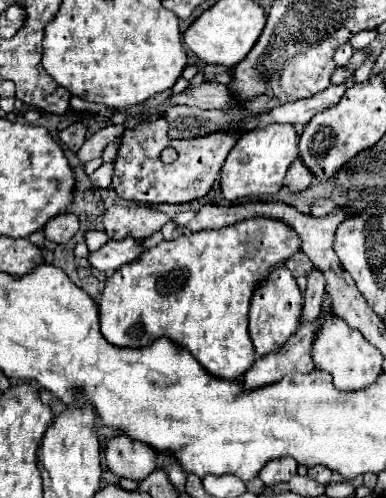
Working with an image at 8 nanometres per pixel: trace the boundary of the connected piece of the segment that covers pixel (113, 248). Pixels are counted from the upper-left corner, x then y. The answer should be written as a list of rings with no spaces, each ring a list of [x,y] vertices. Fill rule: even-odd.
[[[124,238],[124,240],[108,240],[100,250],[92,252],[88,262],[102,272],[114,272],[120,266],[134,262],[144,252],[144,246],[140,240]]]

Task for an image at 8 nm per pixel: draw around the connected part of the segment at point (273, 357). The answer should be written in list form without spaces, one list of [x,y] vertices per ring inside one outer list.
[[[320,316],[312,324],[300,326],[296,334],[290,336],[290,340],[278,352],[270,352],[258,358],[242,380],[244,392],[274,384],[282,380],[286,372],[312,372],[312,336],[316,336],[316,328],[320,328],[322,320],[324,316]]]

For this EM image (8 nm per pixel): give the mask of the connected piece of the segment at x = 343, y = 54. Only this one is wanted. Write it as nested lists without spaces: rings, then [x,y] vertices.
[[[350,44],[340,46],[340,48],[334,52],[334,62],[336,62],[336,66],[346,66],[348,60],[350,60],[350,56],[352,56],[352,52],[354,52],[354,48],[352,48]]]

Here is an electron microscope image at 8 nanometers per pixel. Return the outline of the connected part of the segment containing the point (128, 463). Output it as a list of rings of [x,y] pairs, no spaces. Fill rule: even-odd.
[[[112,436],[106,440],[106,466],[118,478],[144,480],[156,470],[156,452],[152,446],[130,436]]]

